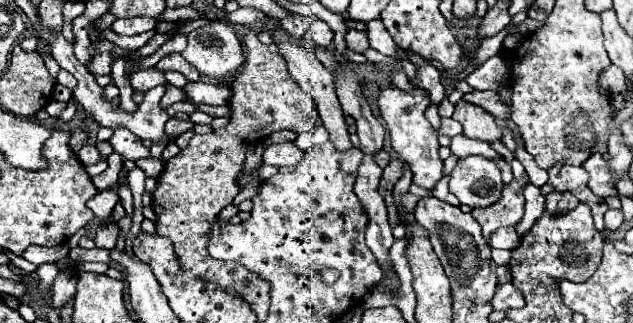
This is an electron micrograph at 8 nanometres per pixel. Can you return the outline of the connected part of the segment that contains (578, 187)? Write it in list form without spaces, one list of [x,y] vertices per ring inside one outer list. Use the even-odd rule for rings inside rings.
[[[561,163],[559,167],[551,167],[549,171],[549,183],[555,187],[555,191],[571,191],[577,195],[577,199],[591,207],[595,227],[597,231],[603,231],[603,215],[609,209],[603,197],[597,197],[589,187],[589,173],[583,167],[571,167]]]

